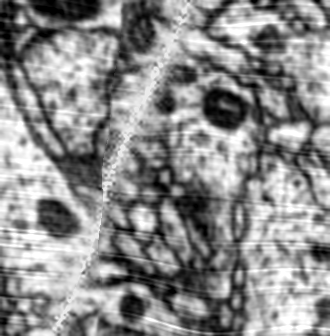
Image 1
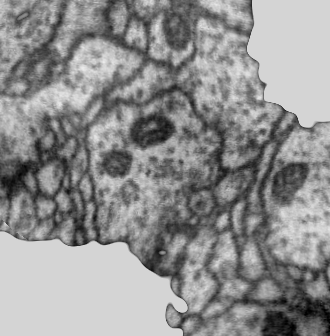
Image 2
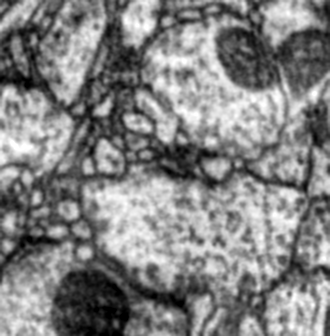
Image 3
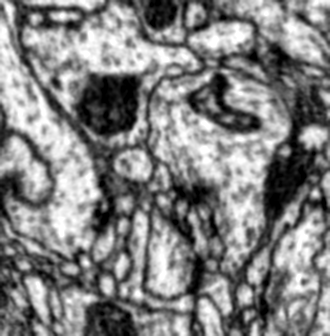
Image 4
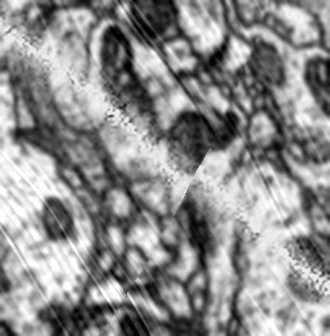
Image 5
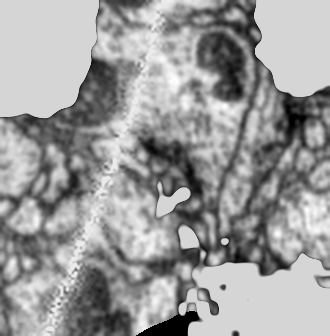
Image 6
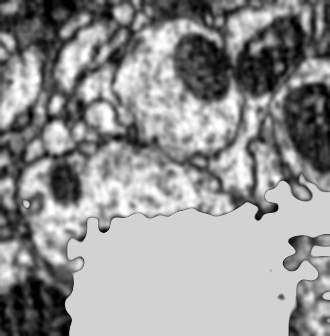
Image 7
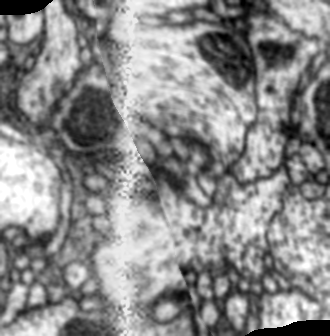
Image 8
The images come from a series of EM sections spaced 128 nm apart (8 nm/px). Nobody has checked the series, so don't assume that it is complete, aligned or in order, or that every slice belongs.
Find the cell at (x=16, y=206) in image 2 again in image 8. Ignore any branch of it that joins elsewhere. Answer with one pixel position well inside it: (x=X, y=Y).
(x=310, y=190)

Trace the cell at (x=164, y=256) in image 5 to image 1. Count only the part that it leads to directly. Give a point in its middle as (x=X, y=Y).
(x=144, y=221)

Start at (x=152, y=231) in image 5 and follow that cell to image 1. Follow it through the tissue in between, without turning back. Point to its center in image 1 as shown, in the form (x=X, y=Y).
(x=175, y=234)

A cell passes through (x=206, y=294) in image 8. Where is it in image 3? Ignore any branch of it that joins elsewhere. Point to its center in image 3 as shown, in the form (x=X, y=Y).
(x=200, y=307)

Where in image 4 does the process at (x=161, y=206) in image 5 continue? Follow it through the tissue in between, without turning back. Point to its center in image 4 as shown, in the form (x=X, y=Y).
(x=162, y=180)

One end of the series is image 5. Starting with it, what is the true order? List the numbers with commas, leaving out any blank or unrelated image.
5, 1, 2, 4, 6, 8, 3, 7

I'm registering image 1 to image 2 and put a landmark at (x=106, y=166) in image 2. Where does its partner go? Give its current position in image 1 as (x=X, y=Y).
(x=239, y=108)

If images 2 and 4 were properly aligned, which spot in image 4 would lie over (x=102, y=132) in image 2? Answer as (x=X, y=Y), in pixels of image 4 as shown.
(x=251, y=99)

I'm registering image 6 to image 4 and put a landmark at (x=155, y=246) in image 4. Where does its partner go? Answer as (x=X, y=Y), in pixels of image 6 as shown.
(x=131, y=207)

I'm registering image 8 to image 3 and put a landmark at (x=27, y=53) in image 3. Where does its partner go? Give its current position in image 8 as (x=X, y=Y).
(x=4, y=108)

